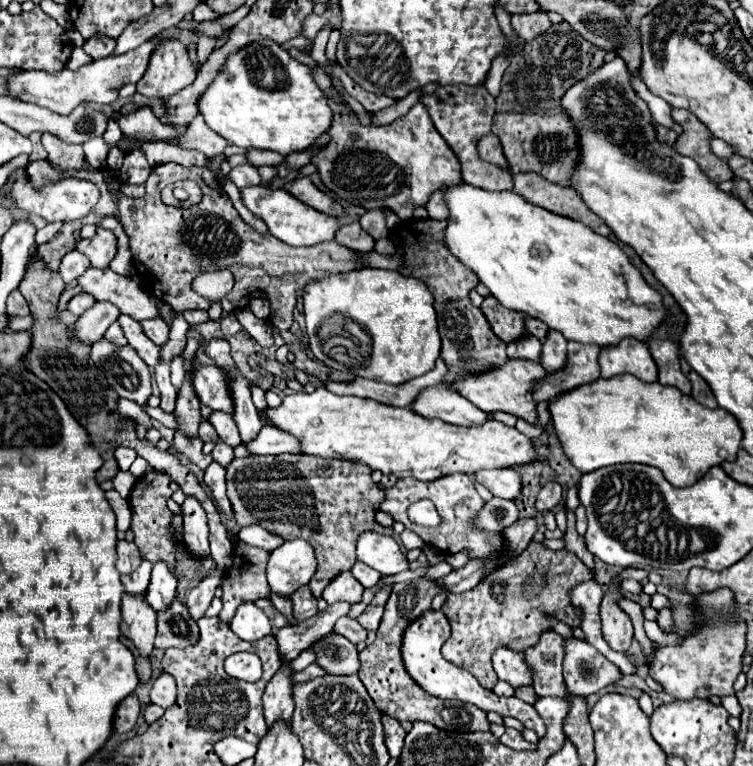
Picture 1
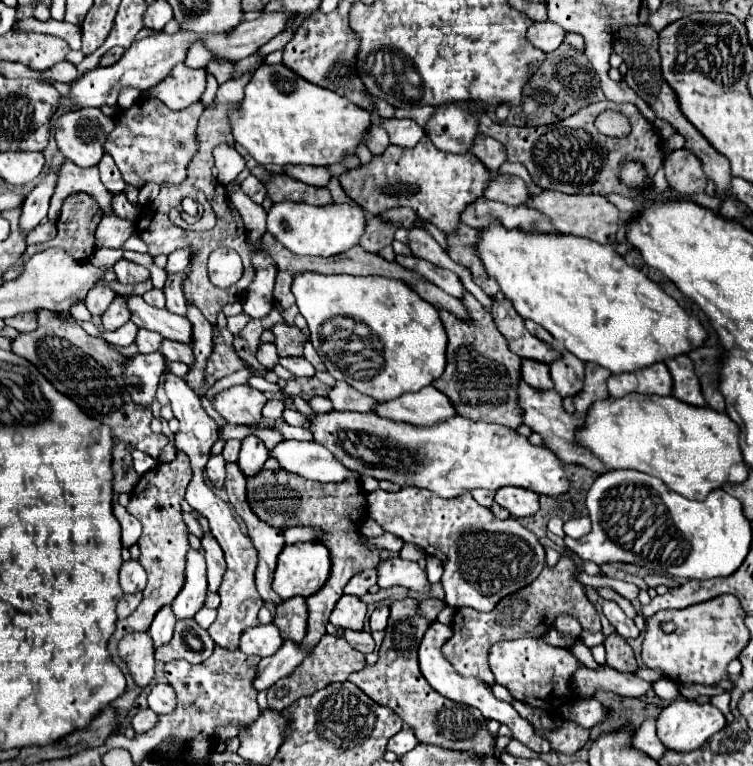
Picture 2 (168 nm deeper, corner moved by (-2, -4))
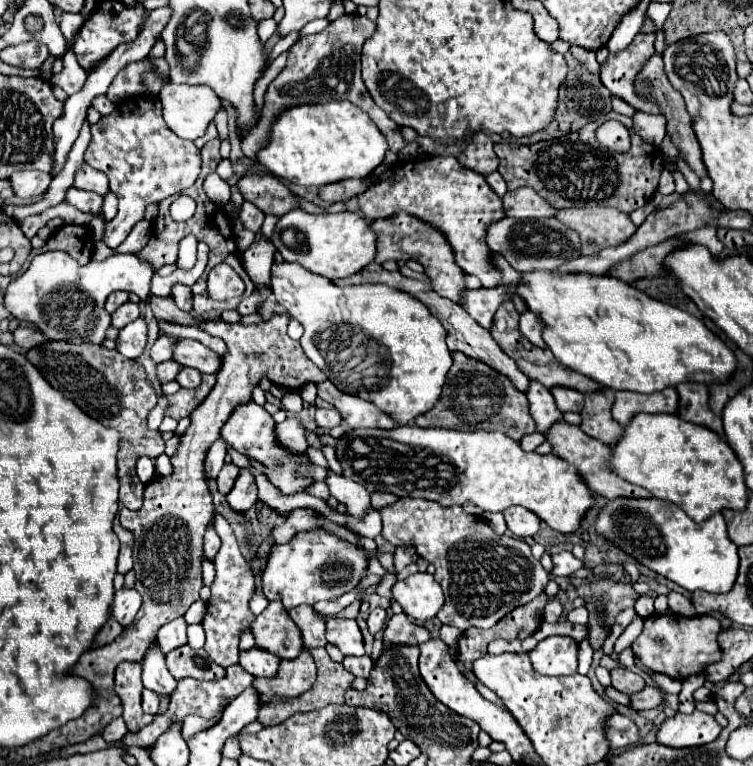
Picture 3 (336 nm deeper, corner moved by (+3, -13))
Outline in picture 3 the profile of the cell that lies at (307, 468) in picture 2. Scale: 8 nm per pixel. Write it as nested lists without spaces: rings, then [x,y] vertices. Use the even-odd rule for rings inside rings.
[[[328,471],[326,483],[330,487],[332,497],[348,507],[348,515],[362,519],[370,511],[370,493],[366,491],[366,487],[332,471]]]

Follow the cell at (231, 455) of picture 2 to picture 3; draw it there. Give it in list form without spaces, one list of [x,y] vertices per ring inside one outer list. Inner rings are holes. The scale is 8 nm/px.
[[[228,463],[228,465],[224,465],[224,469],[220,471],[220,475],[218,475],[218,491],[222,493],[222,495],[228,495],[230,493],[230,489],[234,487],[234,481],[236,481],[236,477],[238,477],[238,473],[240,473],[240,469],[234,465],[234,463]]]

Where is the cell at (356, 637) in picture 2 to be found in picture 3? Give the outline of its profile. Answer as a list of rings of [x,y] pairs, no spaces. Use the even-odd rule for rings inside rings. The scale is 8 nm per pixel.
[[[364,655],[364,657],[346,657],[342,665],[344,665],[354,677],[368,679],[370,669],[374,667],[374,661],[372,661],[368,655]]]

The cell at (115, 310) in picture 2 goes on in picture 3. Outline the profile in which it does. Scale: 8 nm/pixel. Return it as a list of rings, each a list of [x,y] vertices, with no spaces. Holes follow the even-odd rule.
[[[128,301],[126,305],[122,305],[118,311],[112,313],[112,327],[116,329],[122,329],[124,325],[128,325],[130,321],[138,319],[142,315],[142,307],[138,303],[132,303]]]

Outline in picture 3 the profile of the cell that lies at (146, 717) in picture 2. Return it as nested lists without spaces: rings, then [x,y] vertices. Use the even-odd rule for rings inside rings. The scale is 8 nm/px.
[[[122,717],[112,719],[112,721],[110,721],[102,731],[100,731],[100,735],[102,735],[108,743],[114,743],[114,741],[122,739],[126,733],[128,733],[128,729],[126,729],[126,723],[124,723]]]

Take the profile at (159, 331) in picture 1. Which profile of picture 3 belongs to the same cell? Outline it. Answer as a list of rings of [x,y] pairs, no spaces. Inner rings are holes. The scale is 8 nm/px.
[[[184,367],[184,369],[182,369],[182,373],[178,373],[176,381],[180,383],[180,387],[186,387],[186,389],[196,389],[196,387],[202,383],[202,375],[200,375],[196,369]]]

